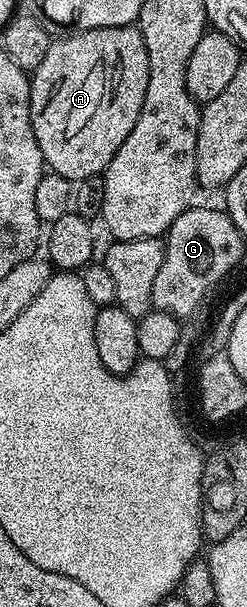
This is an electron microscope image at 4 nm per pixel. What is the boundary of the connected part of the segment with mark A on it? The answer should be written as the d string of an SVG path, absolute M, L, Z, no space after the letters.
M131 24L129 26L113 26L112 28L92 28L91 30L74 30L67 38L55 37L50 43L48 52L44 56L44 60L40 60L40 68L36 68L29 75L30 80L30 119L32 120L32 132L36 136L36 144L40 144L40 152L42 153L43 163L53 173L59 174L67 178L72 184L78 183L85 178L99 177L106 169L112 160L112 156L116 156L116 152L120 152L120 144L124 144L124 140L128 140L128 132L132 132L132 127L136 124L136 116L140 116L140 108L144 108L144 92L148 92L148 48L144 48L144 36L138 31L137 25Z

